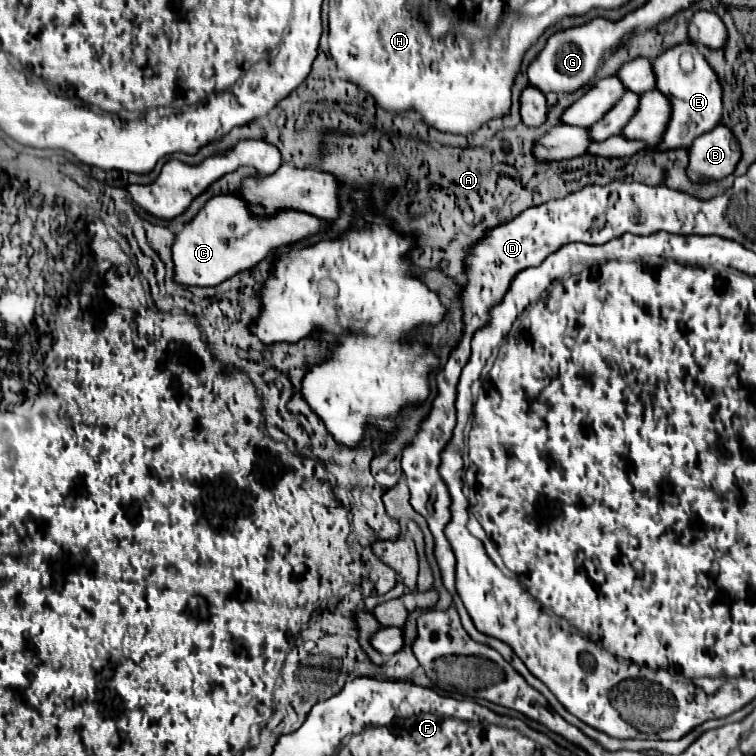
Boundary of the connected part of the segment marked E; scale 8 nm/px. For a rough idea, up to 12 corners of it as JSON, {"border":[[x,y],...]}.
{"border":[[694,43],[652,61],[672,119],[658,149],[722,119],[722,85]]}

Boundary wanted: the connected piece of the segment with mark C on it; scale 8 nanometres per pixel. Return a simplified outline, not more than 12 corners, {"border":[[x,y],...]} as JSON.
{"border":[[212,197],[172,245],[176,281],[218,285],[332,221]]}

